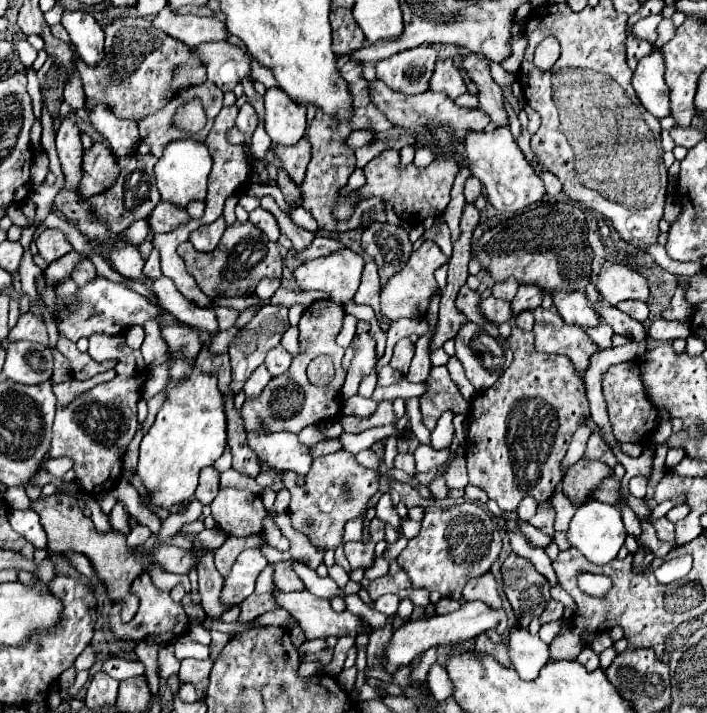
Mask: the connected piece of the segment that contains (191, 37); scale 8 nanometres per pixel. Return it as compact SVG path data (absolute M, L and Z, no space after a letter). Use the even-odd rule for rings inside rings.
M164 7L154 19L152 25L162 29L166 35L182 41L184 45L198 45L206 41L222 41L228 37L224 23L216 17L196 17L196 15L176 15Z

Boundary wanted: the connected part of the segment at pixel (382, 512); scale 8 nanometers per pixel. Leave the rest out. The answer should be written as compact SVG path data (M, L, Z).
M388 492L384 493L379 499L378 503L375 506L376 508L376 517L383 520L385 523L391 523L391 525L396 530L397 534L401 536L400 532L400 520L392 501L390 494Z

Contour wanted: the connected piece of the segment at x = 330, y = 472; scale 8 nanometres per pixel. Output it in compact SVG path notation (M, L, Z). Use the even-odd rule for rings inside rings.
M340 449L336 453L314 459L310 471L304 477L306 479L304 485L296 483L298 477L300 475L294 471L282 473L282 483L292 493L292 503L288 509L292 527L296 531L304 533L310 539L310 543L318 549L324 549L324 551L336 549L342 543L346 521L364 515L368 501L378 491L378 473L362 467L352 453ZM346 485L350 487L348 495L342 491L342 487L346 487ZM332 499L342 505L332 505Z

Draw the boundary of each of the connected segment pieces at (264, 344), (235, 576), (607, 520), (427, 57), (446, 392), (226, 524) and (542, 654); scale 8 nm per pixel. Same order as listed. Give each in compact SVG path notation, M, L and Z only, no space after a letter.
M264 305L256 317L244 327L240 329L240 333L234 337L234 343L230 345L230 363L232 363L232 381L230 381L230 391L232 395L238 395L246 383L246 379L250 377L250 369L256 369L266 353L274 347L280 345L280 339L282 335L288 331L290 323L288 323L288 309L286 307L280 307L280 305Z
M246 549L238 555L232 573L224 581L224 591L222 591L222 603L226 605L238 605L242 603L252 591L256 577L260 571L268 565L266 557L260 553L260 549Z
M590 499L590 503L576 509L576 515L570 521L570 529L568 529L570 545L580 549L582 555L596 565L610 563L618 555L620 547L624 545L624 539L626 539L626 529L622 523L620 509L616 505L608 505L608 503L600 503L598 499Z
M422 45L380 59L376 63L376 75L398 93L418 95L428 89L426 83L434 71L436 61L438 53L434 53L430 45Z
M432 367L426 379L426 393L420 397L420 413L422 423L434 431L440 415L444 411L453 411L467 415L470 412L470 403L460 395L458 387L450 379L446 367Z
M224 489L210 503L212 517L226 535L248 537L262 531L266 509L262 497L238 489Z
M518 629L516 633L512 633L508 649L512 667L524 681L536 679L540 669L550 663L548 645L538 635L530 635L528 629Z

